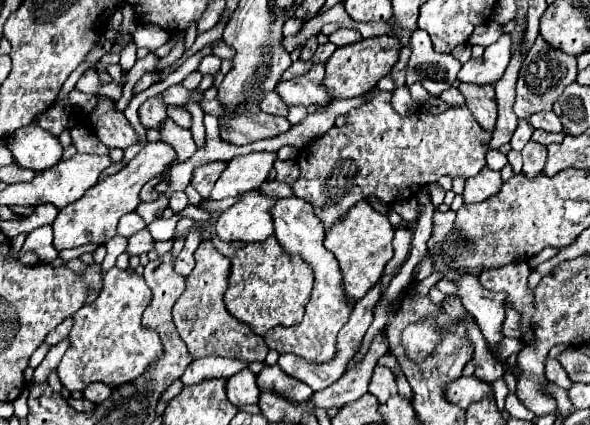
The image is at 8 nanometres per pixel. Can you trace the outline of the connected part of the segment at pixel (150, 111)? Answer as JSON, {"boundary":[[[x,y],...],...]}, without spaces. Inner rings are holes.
{"boundary":[[[161,94],[149,98],[141,108],[139,108],[139,120],[145,128],[157,128],[165,122],[167,114],[165,114],[165,104],[161,104]]]}

